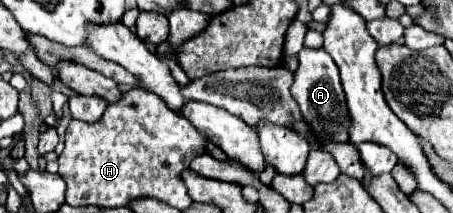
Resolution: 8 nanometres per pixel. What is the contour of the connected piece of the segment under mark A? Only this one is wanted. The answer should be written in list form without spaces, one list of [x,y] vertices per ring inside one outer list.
[[[302,48],[298,62],[300,64],[294,72],[294,84],[290,92],[300,106],[302,118],[312,126],[322,142],[348,140],[348,108],[344,106],[344,92],[336,62],[324,48]]]

